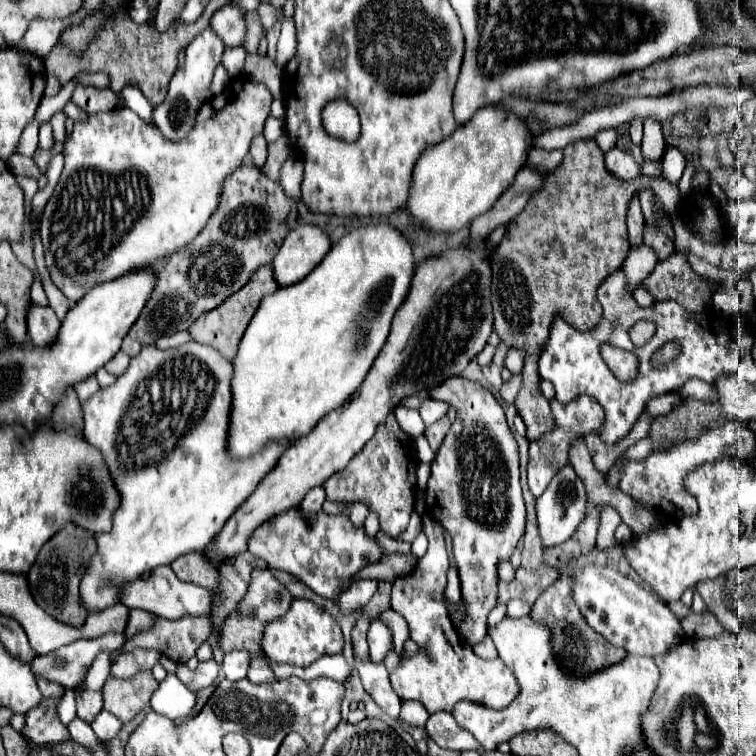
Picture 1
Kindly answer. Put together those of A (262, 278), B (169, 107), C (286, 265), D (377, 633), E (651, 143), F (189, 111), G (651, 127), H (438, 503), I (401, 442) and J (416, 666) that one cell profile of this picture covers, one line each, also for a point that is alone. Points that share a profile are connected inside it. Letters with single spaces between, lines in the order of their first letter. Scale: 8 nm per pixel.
A
B F
C
D
E G
H
I
J

